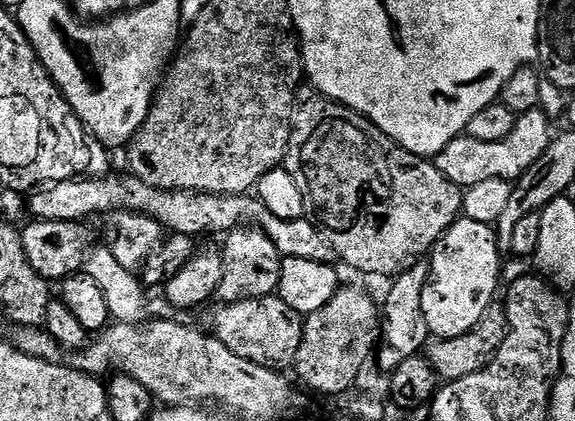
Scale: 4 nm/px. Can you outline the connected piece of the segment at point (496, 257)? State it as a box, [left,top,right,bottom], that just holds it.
[422,217,502,339]

